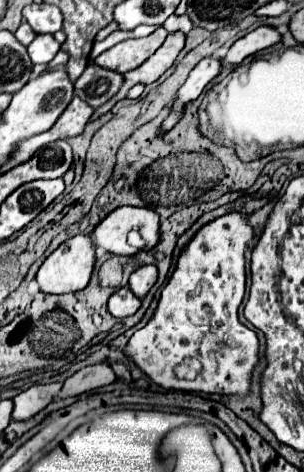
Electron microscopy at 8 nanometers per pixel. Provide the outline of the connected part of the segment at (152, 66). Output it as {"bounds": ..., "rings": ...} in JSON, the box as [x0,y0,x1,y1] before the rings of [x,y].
{"bounds":[89,31,185,121],"rings":[[[177,31],[177,33],[171,33],[171,35],[165,39],[165,43],[163,43],[143,65],[139,65],[139,69],[133,69],[133,71],[129,71],[129,73],[123,73],[123,87],[121,87],[121,89],[117,91],[117,95],[113,95],[107,103],[103,103],[101,107],[97,107],[97,109],[93,111],[93,115],[91,115],[89,121],[95,121],[97,117],[101,117],[101,115],[105,115],[107,111],[111,111],[117,101],[121,101],[121,99],[127,97],[127,91],[129,91],[133,85],[137,85],[137,83],[149,85],[149,83],[157,81],[157,79],[173,65],[175,57],[177,57],[179,51],[183,49],[183,45],[185,45],[185,35],[179,33],[179,31]]]}

